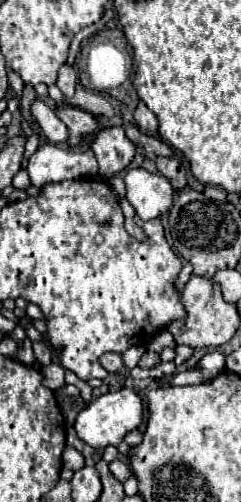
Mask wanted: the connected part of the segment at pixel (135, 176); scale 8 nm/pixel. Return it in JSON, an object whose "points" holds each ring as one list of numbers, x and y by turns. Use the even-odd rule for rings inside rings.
{"points":[[131,168,125,174,127,200,141,220,159,218,173,206,173,188,161,174,151,174,143,168]]}

